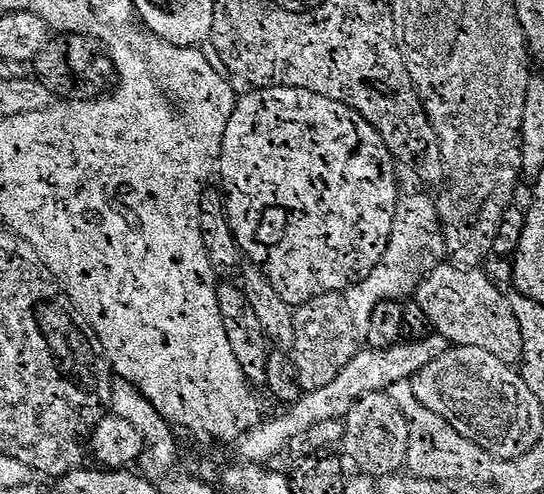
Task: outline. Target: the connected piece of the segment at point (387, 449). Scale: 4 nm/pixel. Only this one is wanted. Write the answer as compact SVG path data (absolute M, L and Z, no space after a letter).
M386 391L374 392L361 398L347 411L343 420L341 452L348 461L351 459L359 467L358 471L362 475L372 478L390 478L396 475L407 463L407 450L407 419Z

